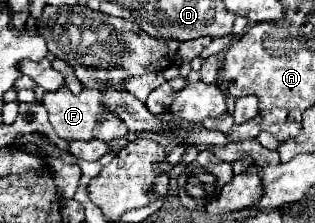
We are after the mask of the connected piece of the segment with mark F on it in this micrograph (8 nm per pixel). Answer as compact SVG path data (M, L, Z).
M61 86L55 92L45 92L41 104L49 112L49 122L59 138L65 140L91 140L93 128L97 126L97 120L101 114L107 112L107 108L101 104L101 92L95 88L83 88L81 94L71 94L67 86Z

